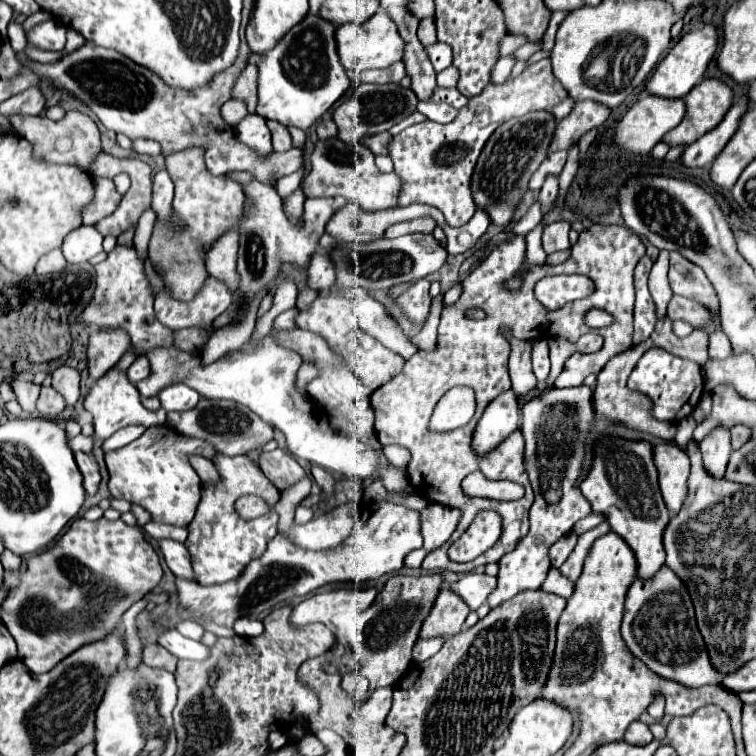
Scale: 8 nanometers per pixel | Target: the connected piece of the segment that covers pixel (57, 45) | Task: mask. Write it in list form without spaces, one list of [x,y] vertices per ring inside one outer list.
[[[46,20],[36,24],[26,32],[26,40],[30,46],[40,50],[64,50],[66,44],[66,26],[58,20]]]

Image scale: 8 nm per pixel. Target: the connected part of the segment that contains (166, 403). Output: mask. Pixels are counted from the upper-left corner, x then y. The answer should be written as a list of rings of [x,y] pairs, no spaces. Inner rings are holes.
[[[178,382],[178,384],[172,384],[170,388],[164,388],[158,394],[158,398],[160,398],[164,410],[182,412],[182,410],[194,408],[198,404],[198,400],[200,400],[200,394],[196,390],[192,390],[190,386]]]

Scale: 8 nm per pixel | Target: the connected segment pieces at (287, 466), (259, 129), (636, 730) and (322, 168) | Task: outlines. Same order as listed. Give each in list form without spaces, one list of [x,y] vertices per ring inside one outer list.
[[[276,448],[274,452],[266,452],[260,456],[260,468],[266,474],[266,478],[282,492],[288,486],[296,484],[306,476],[302,466],[290,456],[288,452]]]
[[[248,114],[244,120],[240,120],[238,136],[240,136],[242,142],[252,146],[260,154],[270,154],[272,152],[270,130],[266,126],[266,120],[258,114]]]
[[[636,720],[636,722],[626,730],[626,736],[624,736],[626,742],[650,742],[652,738],[654,738],[652,732],[650,732],[648,726],[646,726],[644,722],[640,722],[640,720]]]
[[[338,138],[318,140],[312,152],[312,172],[304,182],[306,198],[320,198],[320,196],[344,196],[358,202],[364,210],[384,210],[384,208],[398,208],[398,192],[402,190],[402,180],[398,180],[396,172],[382,174],[376,164],[374,156],[366,146],[344,144]]]

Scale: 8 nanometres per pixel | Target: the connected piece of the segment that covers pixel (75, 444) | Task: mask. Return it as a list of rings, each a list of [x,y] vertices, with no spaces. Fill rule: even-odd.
[[[79,434],[76,438],[70,440],[70,446],[72,446],[74,452],[78,452],[78,450],[82,450],[82,452],[92,452],[94,439],[93,437],[82,436],[82,434]]]

